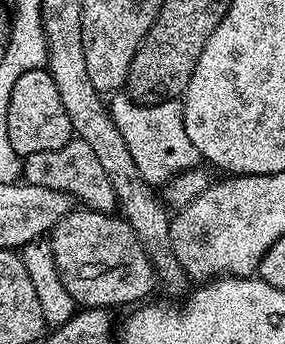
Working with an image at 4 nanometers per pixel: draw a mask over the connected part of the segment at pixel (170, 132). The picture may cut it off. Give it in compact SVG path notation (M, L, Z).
M125 94L114 95L112 100L111 115L115 126L123 134L123 142L127 142L127 150L131 150L131 158L135 158L139 174L148 184L164 186L181 172L196 168L202 163L199 150L195 150L183 126L181 104L177 100L139 104Z

